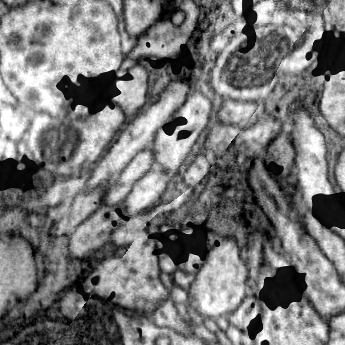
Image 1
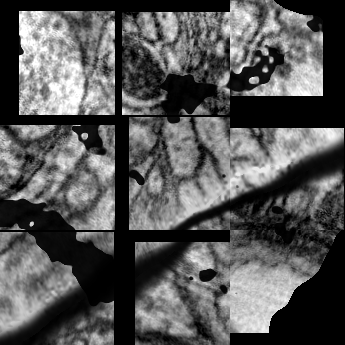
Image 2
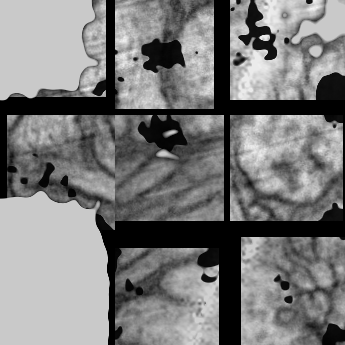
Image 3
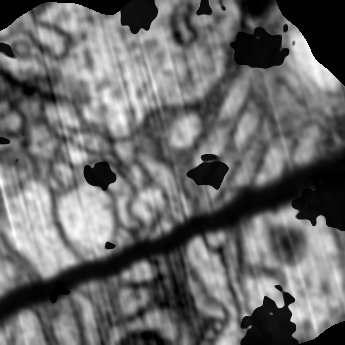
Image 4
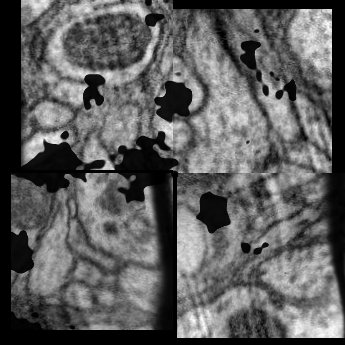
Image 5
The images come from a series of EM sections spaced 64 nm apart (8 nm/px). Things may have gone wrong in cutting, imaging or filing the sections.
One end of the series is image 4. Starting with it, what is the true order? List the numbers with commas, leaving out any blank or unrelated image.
4, 3, 5, 1, 2

